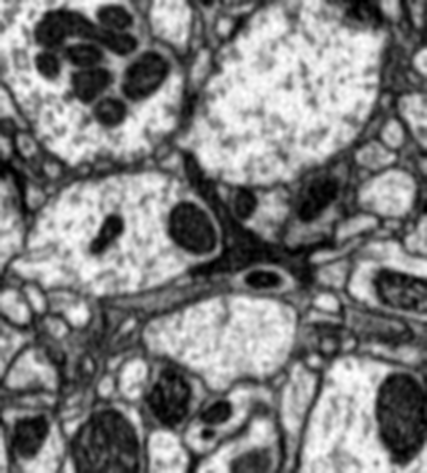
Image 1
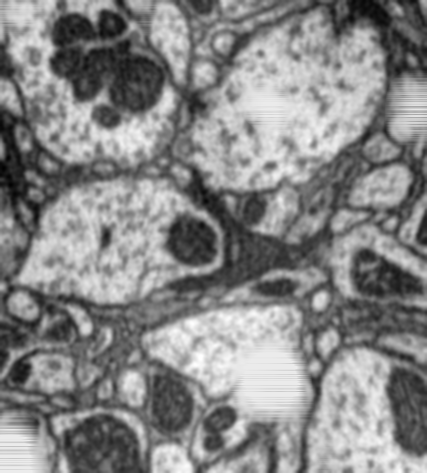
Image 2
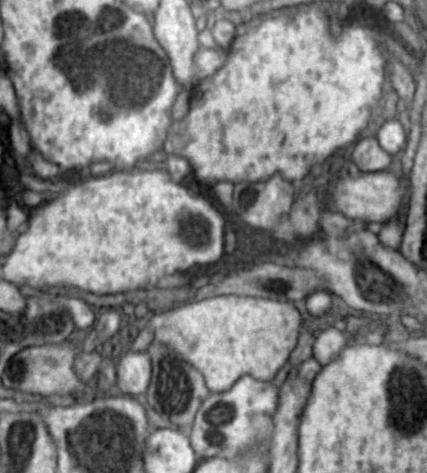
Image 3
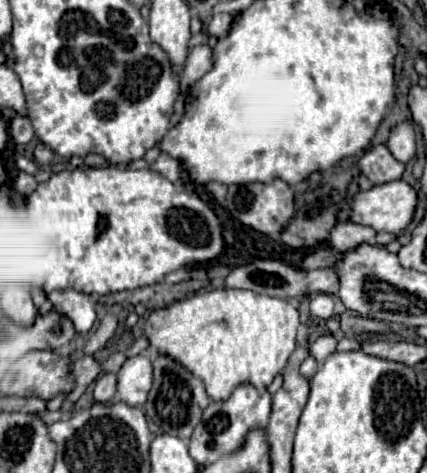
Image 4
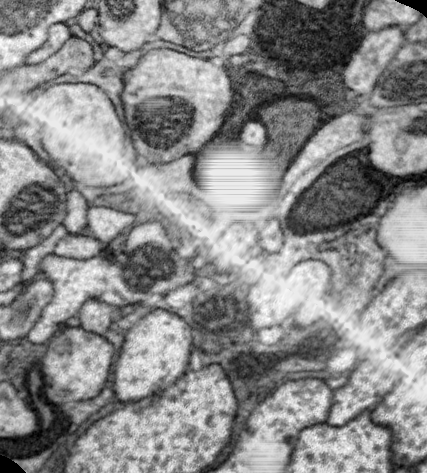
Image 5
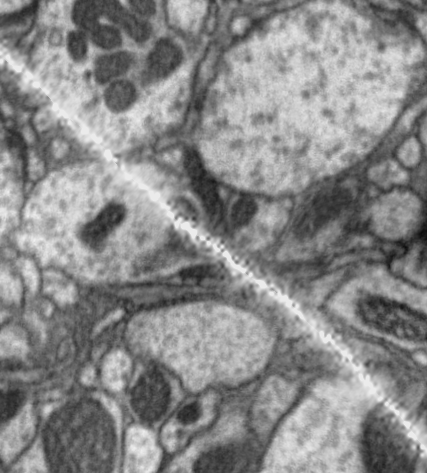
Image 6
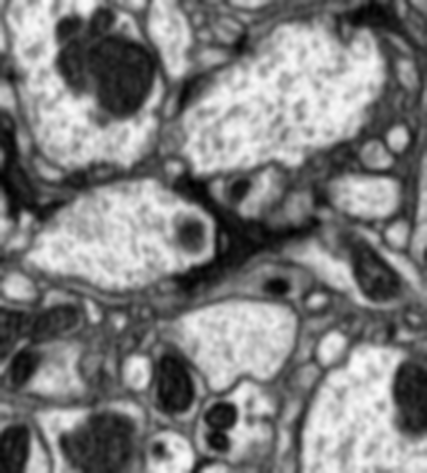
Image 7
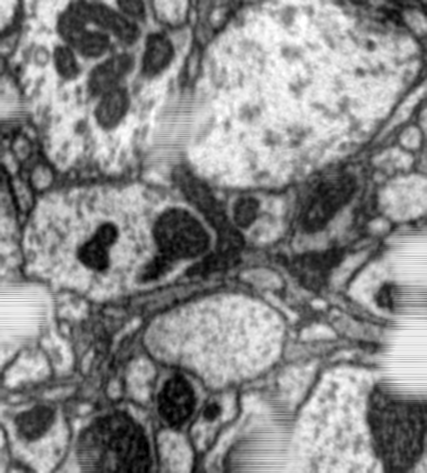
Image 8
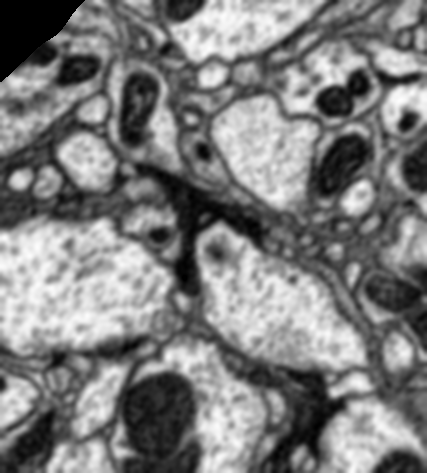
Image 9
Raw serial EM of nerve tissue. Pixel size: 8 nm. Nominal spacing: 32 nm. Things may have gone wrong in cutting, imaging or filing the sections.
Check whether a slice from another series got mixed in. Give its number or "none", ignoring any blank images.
5

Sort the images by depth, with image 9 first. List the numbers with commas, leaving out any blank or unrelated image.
9, 7, 3, 2, 4, 1, 6, 8

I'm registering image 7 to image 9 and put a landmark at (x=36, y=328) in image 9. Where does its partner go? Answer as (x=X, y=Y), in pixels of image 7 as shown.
(x=283, y=61)

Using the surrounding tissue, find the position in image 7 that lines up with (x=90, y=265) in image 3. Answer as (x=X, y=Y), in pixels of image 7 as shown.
(x=99, y=265)

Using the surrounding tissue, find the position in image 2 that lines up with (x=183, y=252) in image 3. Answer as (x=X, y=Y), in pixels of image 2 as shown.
(x=175, y=264)

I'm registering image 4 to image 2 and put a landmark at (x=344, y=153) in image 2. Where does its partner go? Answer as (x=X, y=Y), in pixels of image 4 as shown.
(x=341, y=161)

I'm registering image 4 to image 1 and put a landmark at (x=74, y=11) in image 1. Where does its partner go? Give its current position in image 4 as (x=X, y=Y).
(x=87, y=9)

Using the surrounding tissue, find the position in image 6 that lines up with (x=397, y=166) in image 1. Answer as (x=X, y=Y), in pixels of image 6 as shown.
(x=405, y=186)

